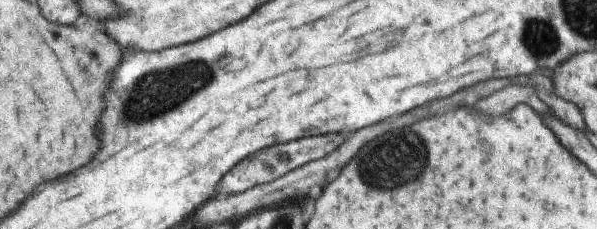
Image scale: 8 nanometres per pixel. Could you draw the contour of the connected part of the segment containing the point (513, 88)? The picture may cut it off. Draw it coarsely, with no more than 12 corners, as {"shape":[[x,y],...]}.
{"shape":[[504,87],[474,103],[480,113],[502,115],[528,105],[542,119],[554,119],[532,87]]}

